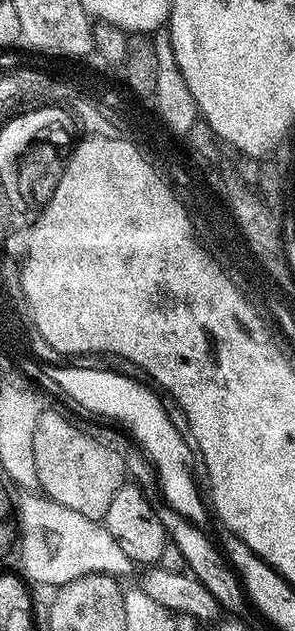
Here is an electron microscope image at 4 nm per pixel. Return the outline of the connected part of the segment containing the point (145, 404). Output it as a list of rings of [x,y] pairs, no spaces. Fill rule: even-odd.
[[[69,363],[51,364],[48,371],[51,383],[60,392],[67,393],[80,408],[87,409],[98,417],[107,417],[110,421],[119,421],[132,433],[139,445],[150,454],[165,504],[172,506],[178,514],[189,519],[198,529],[205,530],[209,515],[208,507],[207,504],[205,507],[198,495],[190,473],[186,459],[186,443],[164,409],[158,397],[160,395],[153,388],[148,389],[147,384],[112,371],[86,370],[84,367],[74,367]]]

